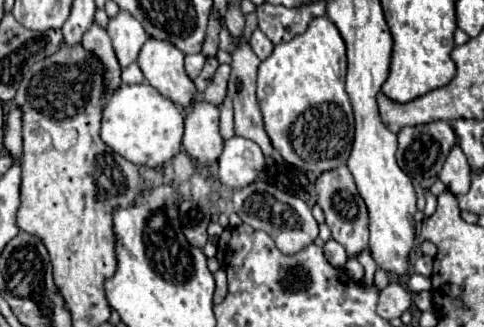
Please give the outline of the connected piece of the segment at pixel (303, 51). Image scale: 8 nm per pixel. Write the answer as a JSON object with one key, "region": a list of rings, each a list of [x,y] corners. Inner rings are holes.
{"region":[[[327,16],[315,18],[309,24],[309,28],[303,34],[295,36],[291,42],[277,44],[273,48],[273,54],[265,62],[261,62],[257,78],[257,100],[263,112],[265,130],[275,150],[289,164],[321,174],[347,162],[353,144],[353,110],[349,104],[349,96],[345,92],[345,74],[347,74],[345,42],[337,26]]]}

